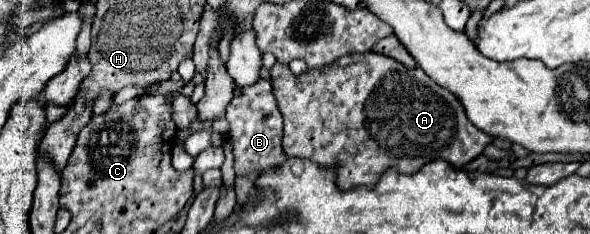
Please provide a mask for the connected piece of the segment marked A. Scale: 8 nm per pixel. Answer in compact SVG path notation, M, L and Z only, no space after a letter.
M374 51L346 55L328 67L310 69L300 75L294 75L284 63L276 63L270 69L270 75L274 97L284 117L284 153L288 157L312 159L318 165L338 163L340 189L352 189L360 185L374 187L380 175L390 167L396 167L402 173L412 173L436 159L444 159L454 167L464 167L494 141L494 137L470 123L458 99L454 117L454 95L434 83L420 67L408 69Z

